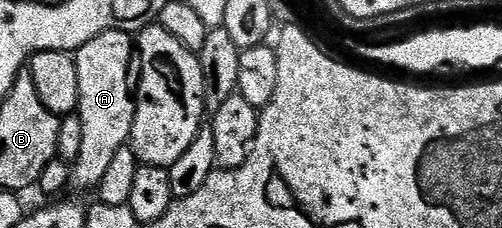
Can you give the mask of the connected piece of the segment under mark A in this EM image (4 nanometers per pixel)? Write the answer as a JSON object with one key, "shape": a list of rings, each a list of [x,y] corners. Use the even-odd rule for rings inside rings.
{"shape":[[[109,30],[86,42],[76,53],[80,82],[80,128],[84,137],[80,140],[80,153],[71,165],[71,187],[80,192],[99,189],[114,154],[131,141],[136,117],[134,95],[134,40],[124,30]]]}

